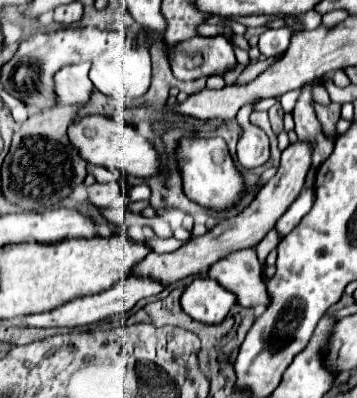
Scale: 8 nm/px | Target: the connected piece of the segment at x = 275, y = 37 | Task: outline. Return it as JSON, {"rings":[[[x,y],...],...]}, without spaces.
{"rings":[[[291,16],[285,18],[285,26],[283,28],[279,28],[279,30],[265,30],[261,34],[261,38],[259,38],[261,54],[267,56],[267,58],[283,54],[285,48],[289,46],[293,30],[303,30],[303,26],[297,22],[297,18],[291,18]]]}

